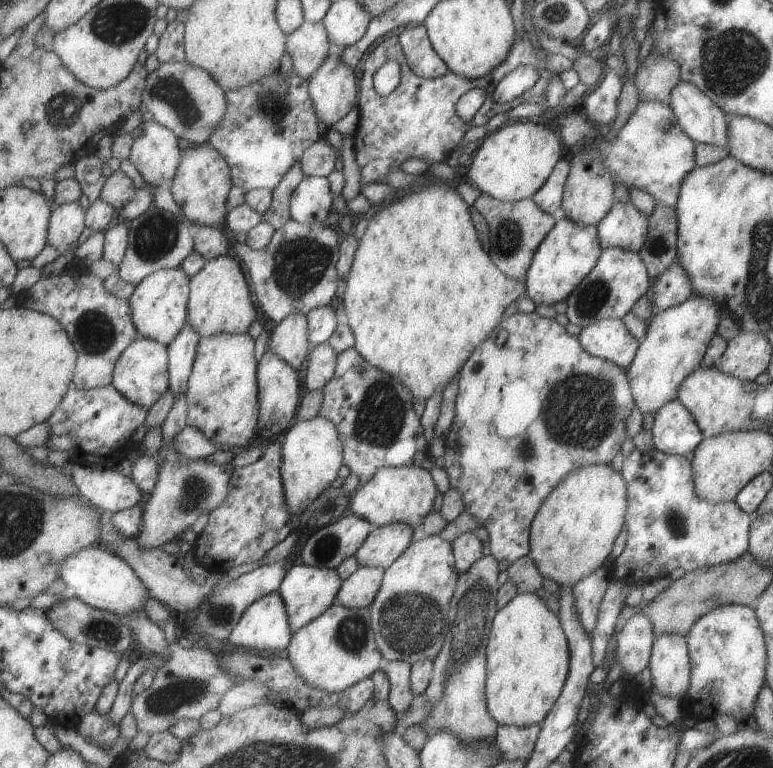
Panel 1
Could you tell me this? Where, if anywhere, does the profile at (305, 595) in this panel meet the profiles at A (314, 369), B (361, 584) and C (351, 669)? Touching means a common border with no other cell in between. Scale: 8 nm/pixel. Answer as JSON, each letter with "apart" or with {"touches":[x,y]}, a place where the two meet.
{"A":"apart","B":{"touches":[336,591]},"C":{"touches":[314,617]}}

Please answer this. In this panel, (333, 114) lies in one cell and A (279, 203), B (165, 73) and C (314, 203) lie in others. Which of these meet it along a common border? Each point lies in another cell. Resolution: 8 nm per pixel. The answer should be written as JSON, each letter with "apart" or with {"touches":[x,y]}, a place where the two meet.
{"A":"apart","B":"apart","C":"apart"}

